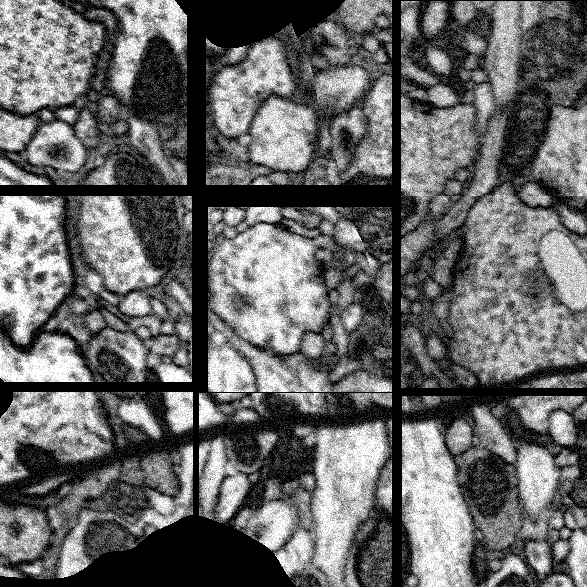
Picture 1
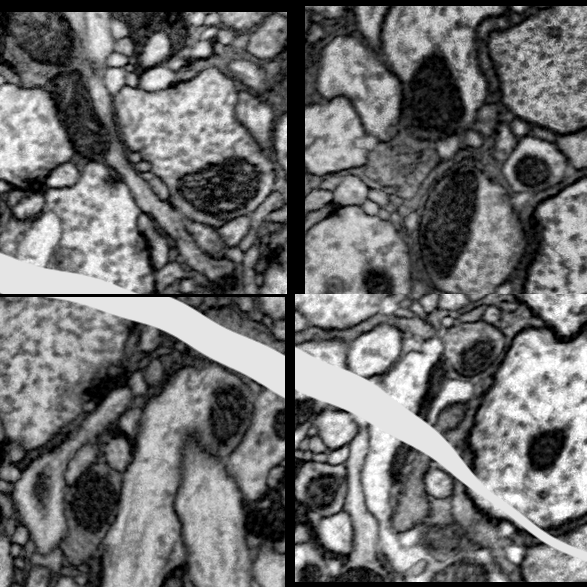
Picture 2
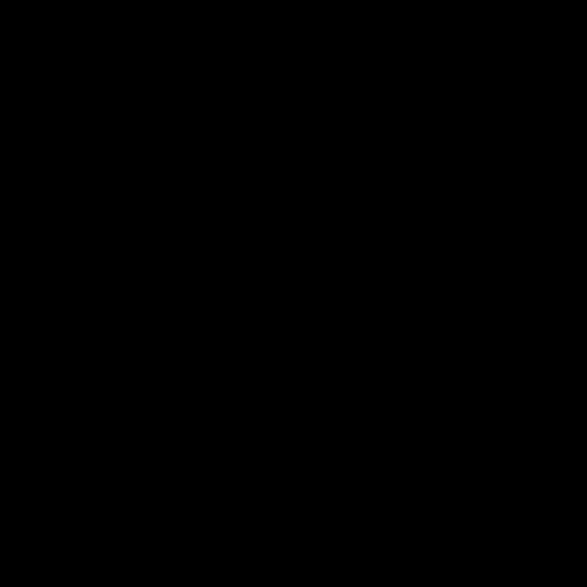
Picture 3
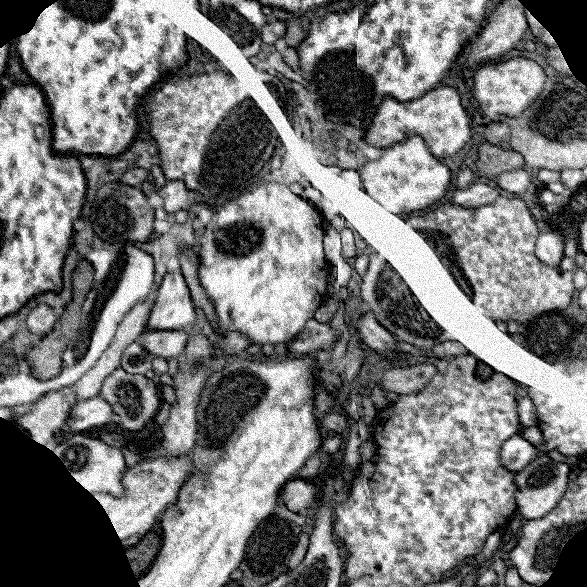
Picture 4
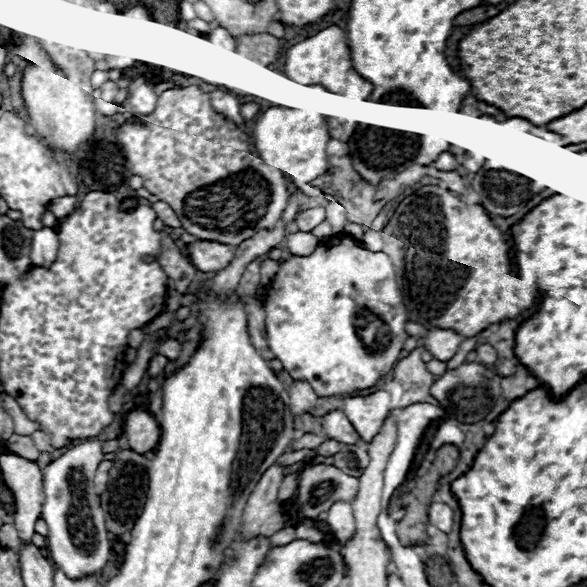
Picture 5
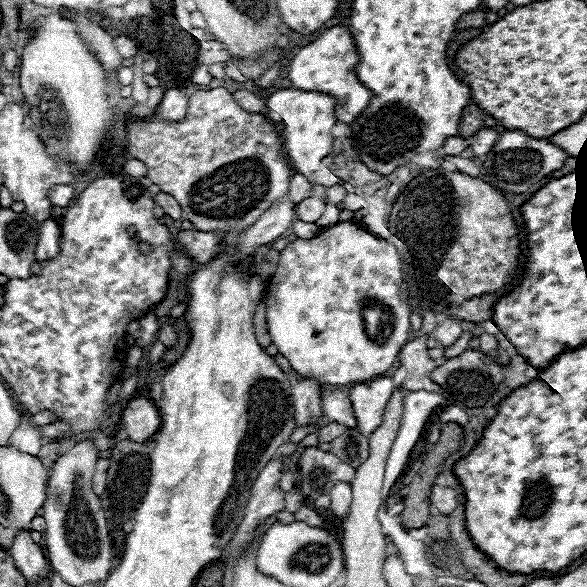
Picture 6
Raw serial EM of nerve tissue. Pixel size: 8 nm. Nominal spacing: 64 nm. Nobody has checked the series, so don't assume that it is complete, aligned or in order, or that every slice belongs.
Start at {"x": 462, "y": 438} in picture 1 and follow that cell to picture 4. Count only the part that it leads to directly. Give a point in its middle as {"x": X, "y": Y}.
{"x": 296, "y": 494}

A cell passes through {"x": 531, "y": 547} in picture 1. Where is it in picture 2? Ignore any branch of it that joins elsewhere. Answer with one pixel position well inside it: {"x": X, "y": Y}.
{"x": 37, "y": 584}

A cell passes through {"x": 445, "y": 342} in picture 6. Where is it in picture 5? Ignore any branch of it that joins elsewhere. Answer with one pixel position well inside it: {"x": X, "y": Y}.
{"x": 444, "y": 344}

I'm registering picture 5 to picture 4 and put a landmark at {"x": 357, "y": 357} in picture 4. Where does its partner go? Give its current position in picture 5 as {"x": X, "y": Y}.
{"x": 222, "y": 281}

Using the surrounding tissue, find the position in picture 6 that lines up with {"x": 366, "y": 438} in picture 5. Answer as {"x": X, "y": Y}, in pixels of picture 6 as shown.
{"x": 369, "y": 425}

